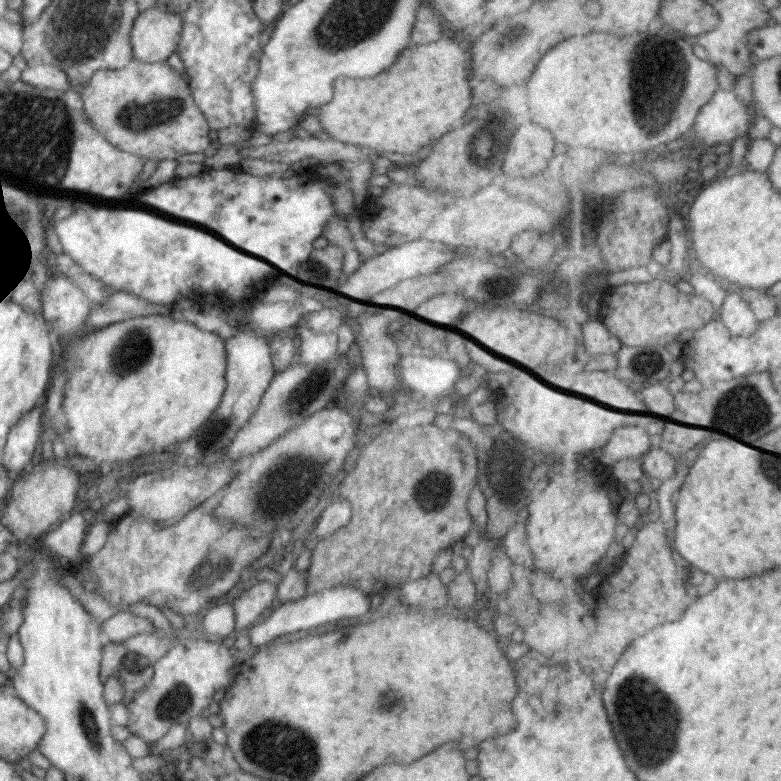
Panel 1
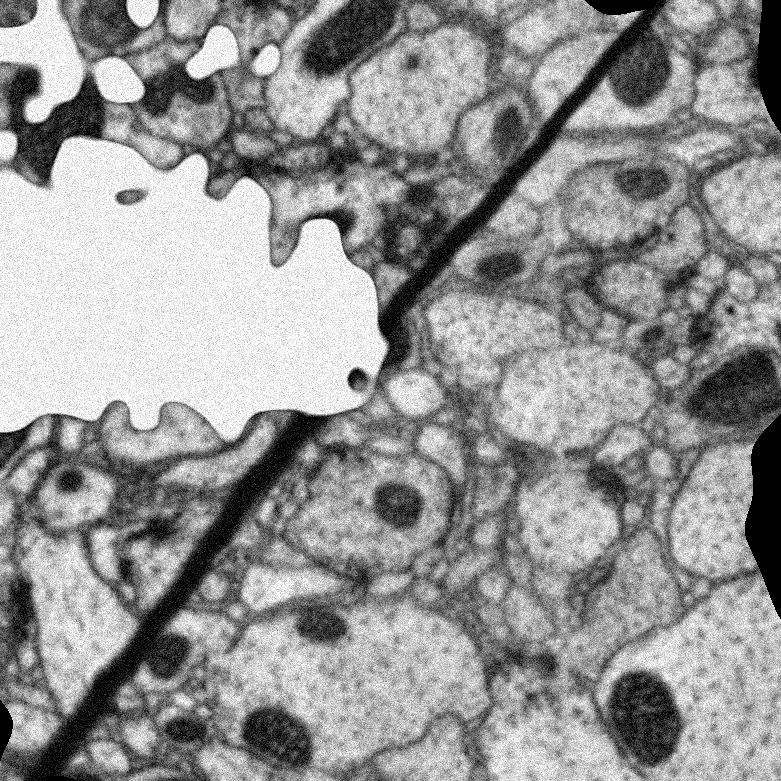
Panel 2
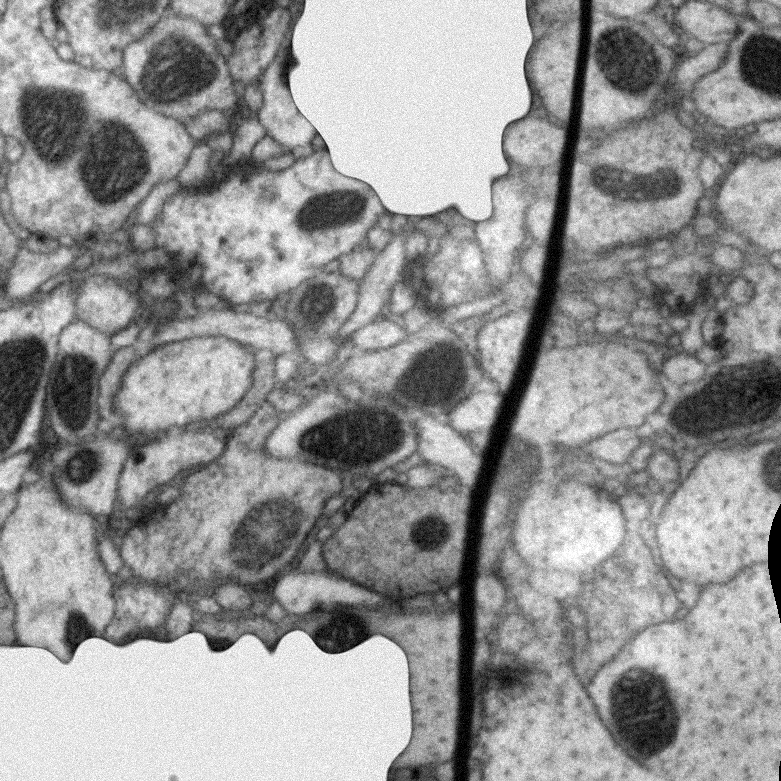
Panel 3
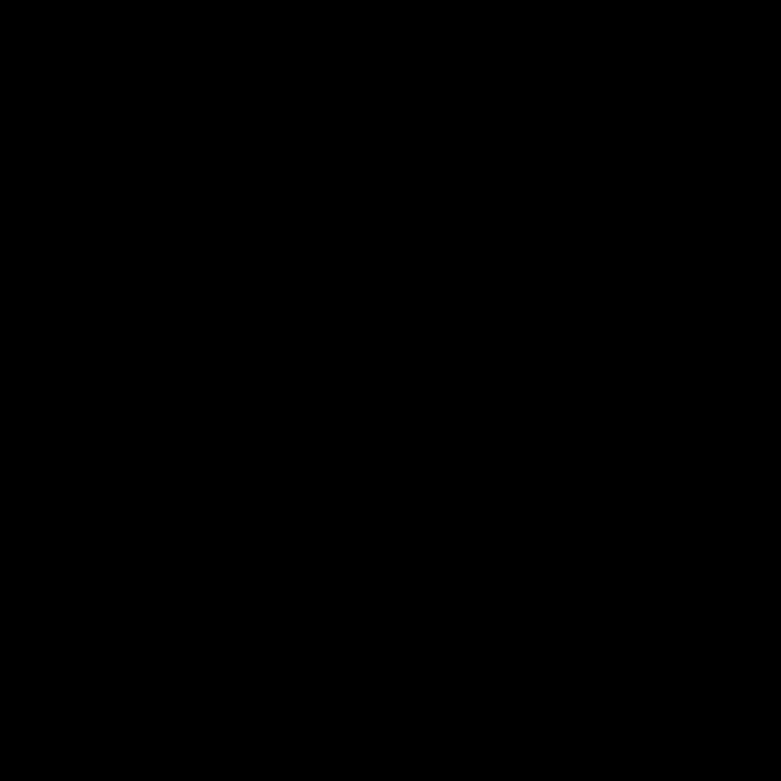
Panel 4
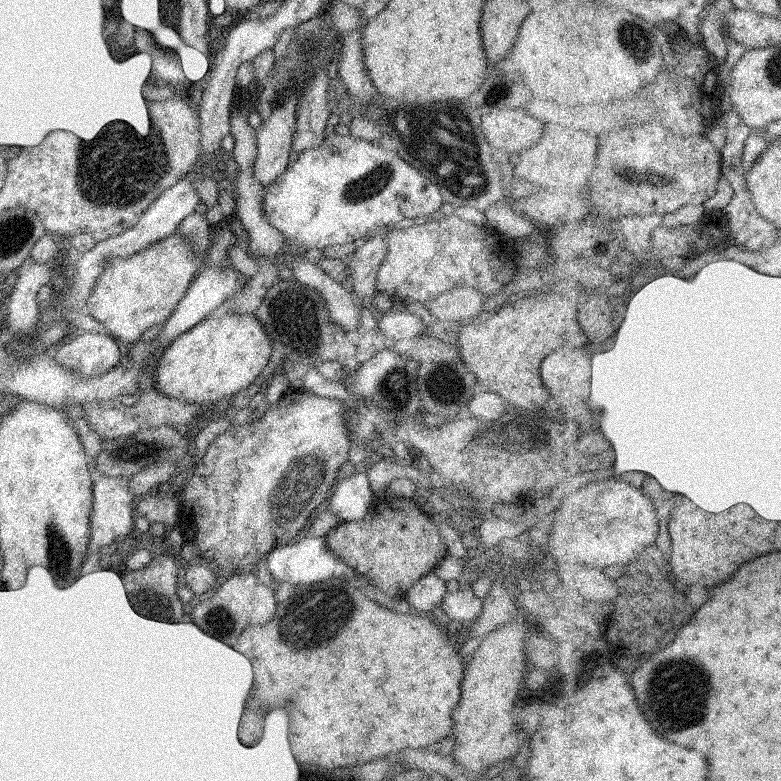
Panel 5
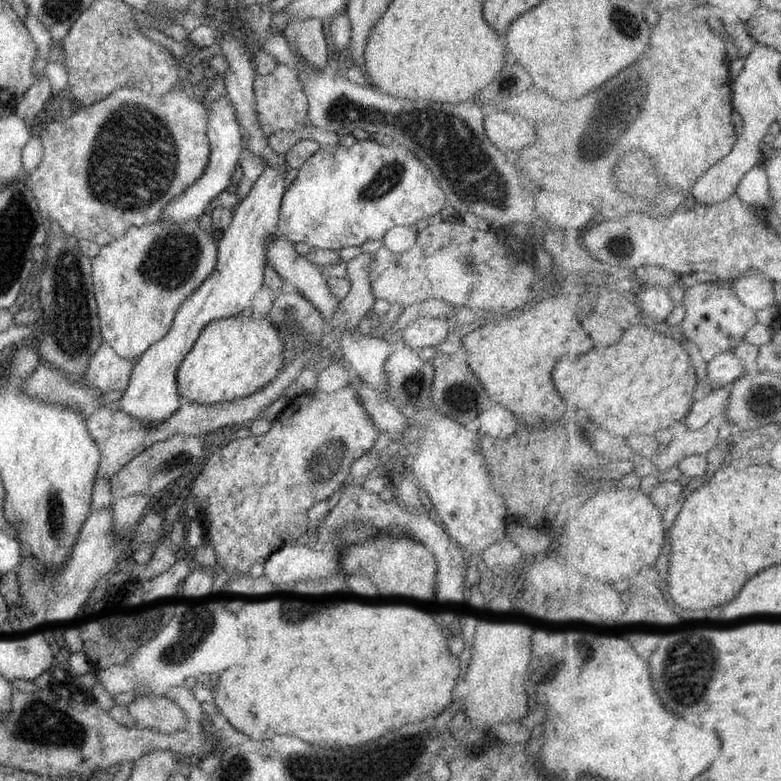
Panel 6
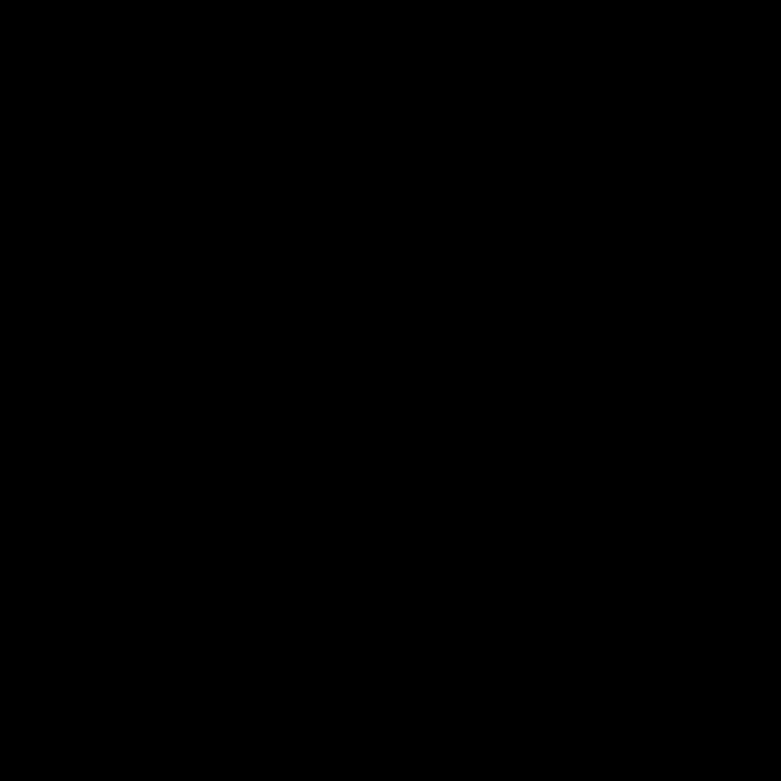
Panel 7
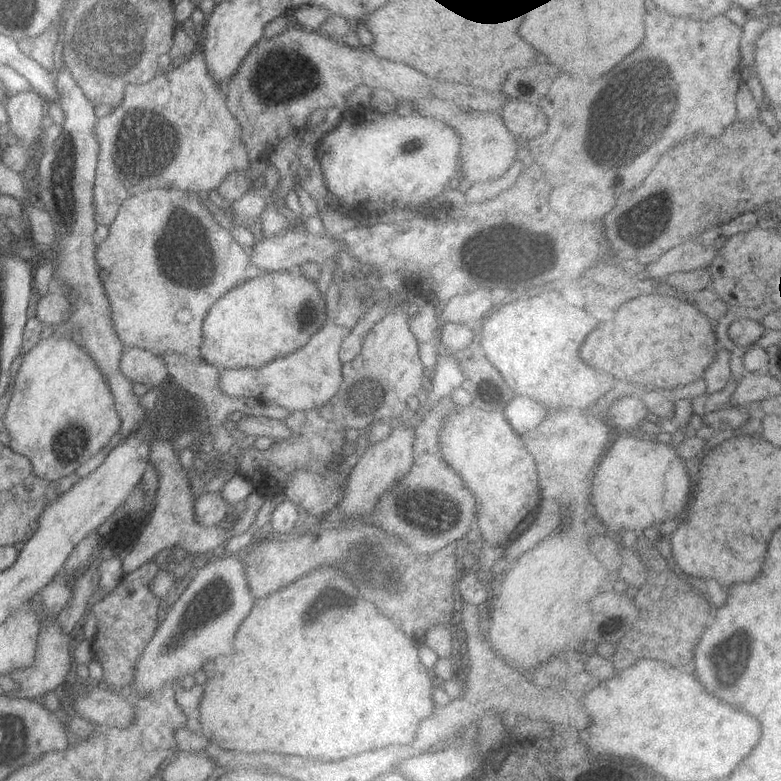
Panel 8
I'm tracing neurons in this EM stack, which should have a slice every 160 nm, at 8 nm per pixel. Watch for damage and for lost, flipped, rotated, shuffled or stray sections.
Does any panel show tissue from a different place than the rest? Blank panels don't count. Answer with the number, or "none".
none

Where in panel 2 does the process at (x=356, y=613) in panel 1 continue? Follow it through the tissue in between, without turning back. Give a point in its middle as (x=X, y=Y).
(x=263, y=587)

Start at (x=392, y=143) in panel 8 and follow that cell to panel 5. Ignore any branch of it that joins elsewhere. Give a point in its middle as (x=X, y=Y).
(x=332, y=194)

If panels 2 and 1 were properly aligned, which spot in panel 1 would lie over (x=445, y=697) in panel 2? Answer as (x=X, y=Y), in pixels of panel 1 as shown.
(x=455, y=709)

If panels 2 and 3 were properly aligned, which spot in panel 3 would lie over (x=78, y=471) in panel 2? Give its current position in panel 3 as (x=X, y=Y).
(x=73, y=462)

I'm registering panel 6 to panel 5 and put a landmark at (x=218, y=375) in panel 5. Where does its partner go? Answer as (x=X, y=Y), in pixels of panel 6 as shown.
(x=218, y=386)

